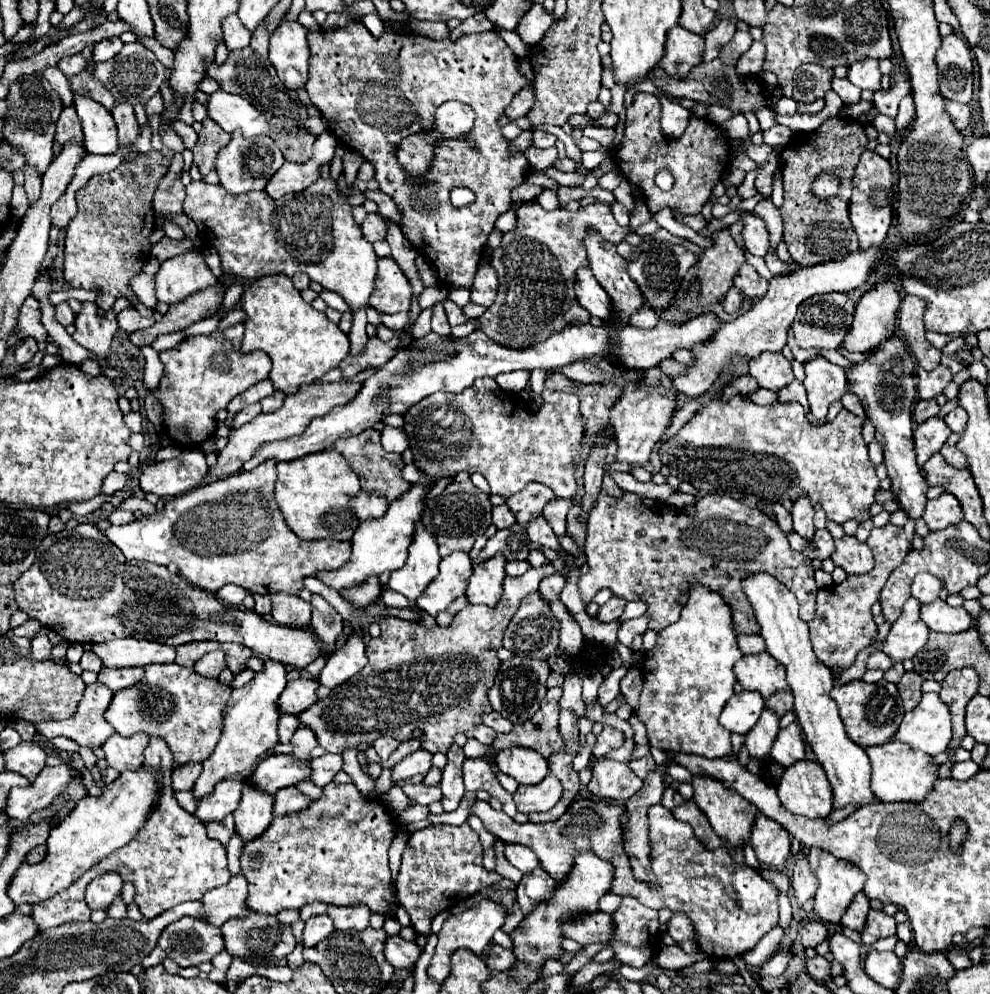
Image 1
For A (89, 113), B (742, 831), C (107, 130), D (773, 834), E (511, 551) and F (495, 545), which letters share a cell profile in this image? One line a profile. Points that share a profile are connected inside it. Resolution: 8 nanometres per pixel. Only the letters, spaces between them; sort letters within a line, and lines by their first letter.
A C
B
D
E F

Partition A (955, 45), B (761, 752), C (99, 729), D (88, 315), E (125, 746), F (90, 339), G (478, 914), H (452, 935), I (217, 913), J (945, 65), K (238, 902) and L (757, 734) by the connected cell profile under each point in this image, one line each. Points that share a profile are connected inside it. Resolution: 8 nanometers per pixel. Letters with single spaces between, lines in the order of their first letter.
A J
B L
C
D F
E
G H
I K

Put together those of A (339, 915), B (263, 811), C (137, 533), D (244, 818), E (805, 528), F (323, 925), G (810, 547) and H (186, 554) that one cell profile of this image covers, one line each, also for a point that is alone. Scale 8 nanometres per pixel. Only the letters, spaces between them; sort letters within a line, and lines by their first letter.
A
B D
C H
E
F
G

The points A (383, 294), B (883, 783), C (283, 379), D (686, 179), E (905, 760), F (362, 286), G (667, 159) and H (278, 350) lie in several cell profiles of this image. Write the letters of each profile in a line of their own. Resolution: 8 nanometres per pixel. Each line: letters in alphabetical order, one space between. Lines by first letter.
A
B E
C H
D G
F

